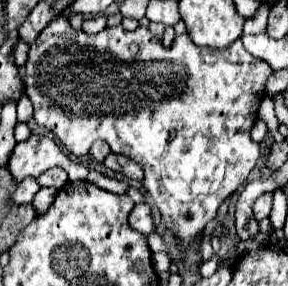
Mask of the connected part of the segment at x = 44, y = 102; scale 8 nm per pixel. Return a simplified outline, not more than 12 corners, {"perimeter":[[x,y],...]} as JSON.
{"perimeter":[[148,26],[30,46],[36,124],[106,140],[194,240],[260,158],[272,68]]}

